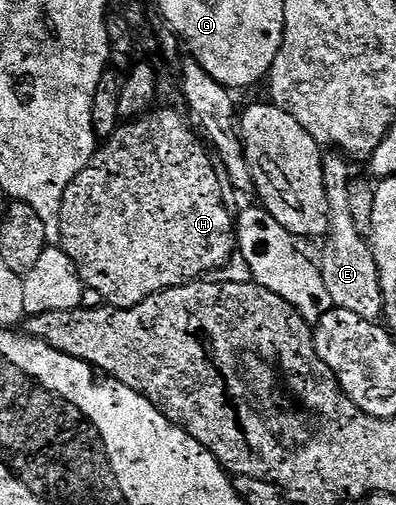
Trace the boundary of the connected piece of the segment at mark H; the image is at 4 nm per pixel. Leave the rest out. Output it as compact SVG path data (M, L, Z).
M157 108L136 120L126 121L100 143L93 161L77 173L75 180L67 184L67 192L63 192L59 246L74 262L82 283L95 288L108 305L121 310L137 306L164 290L200 279L208 270L224 265L234 254L235 218L232 213L229 215L221 195L222 175L206 143L193 130L189 130L177 110Z

